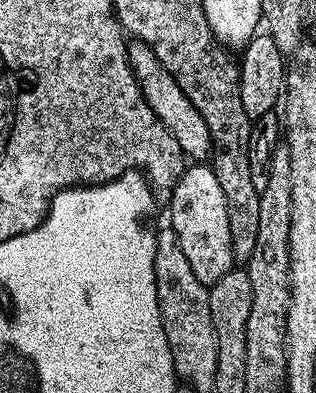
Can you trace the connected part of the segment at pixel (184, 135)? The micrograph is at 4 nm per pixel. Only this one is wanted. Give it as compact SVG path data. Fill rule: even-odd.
M131 42L128 54L138 88L142 90L142 95L148 101L152 113L156 113L156 117L164 125L164 129L168 129L168 133L172 133L172 137L176 137L176 142L180 145L183 155L190 161L209 160L212 155L212 144L208 125L204 125L204 117L200 117L196 105L192 105L192 101L188 101L188 97L184 97L184 89L180 89L180 85L176 85L176 77L172 77L172 73L168 73L168 69L164 69L164 65L156 57L156 53L152 53L152 49L147 43Z

